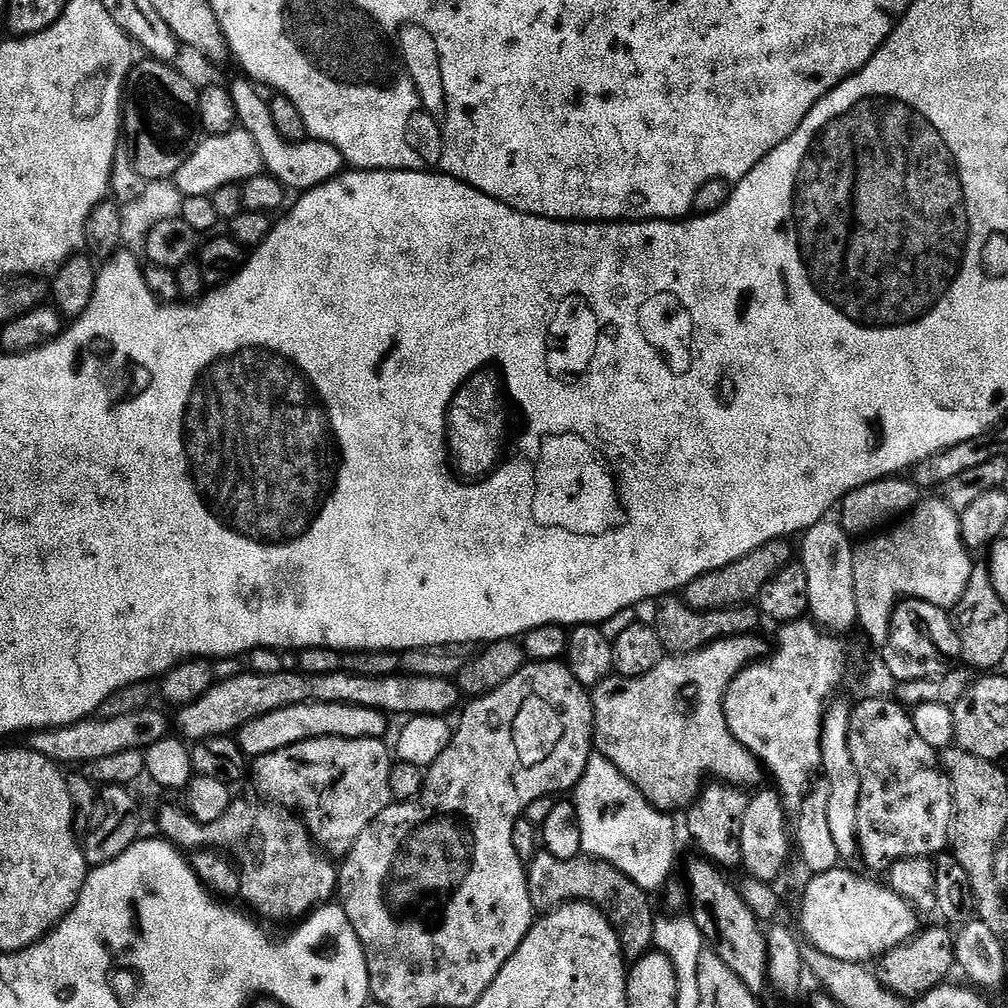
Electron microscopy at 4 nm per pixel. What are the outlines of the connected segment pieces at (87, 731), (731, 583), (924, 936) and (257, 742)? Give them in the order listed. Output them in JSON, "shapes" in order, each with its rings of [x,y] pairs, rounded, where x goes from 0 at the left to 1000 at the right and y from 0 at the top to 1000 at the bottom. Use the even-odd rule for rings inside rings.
{"shapes":[[[[148,700],[109,714],[88,712],[79,714],[76,718],[69,718],[66,722],[46,722],[31,727],[27,731],[26,738],[38,748],[50,752],[61,760],[66,758],[82,760],[97,752],[106,752],[108,748],[121,748],[121,744],[142,746],[144,742],[153,740],[153,736],[162,734],[168,729],[167,718],[169,722],[168,711],[166,714],[155,700]]],[[[778,534],[765,536],[752,542],[752,546],[744,546],[744,550],[724,558],[724,562],[716,562],[712,565],[701,567],[699,571],[688,573],[688,577],[678,583],[677,593],[693,607],[711,607],[745,600],[753,592],[756,581],[760,581],[760,577],[764,577],[764,573],[771,571],[787,555],[788,544],[782,540],[785,539]]],[[[939,920],[921,921],[910,924],[904,933],[893,937],[874,948],[868,957],[867,963],[870,970],[887,986],[891,986],[899,994],[908,994],[918,988],[923,982],[933,979],[941,971],[940,968],[949,959],[948,955],[948,931]]],[[[323,696],[284,700],[260,712],[252,712],[252,716],[240,720],[236,727],[236,737],[244,751],[253,752],[287,742],[290,738],[299,738],[305,734],[314,734],[324,730],[375,734],[384,731],[385,714],[386,711],[382,707],[367,704],[363,700],[324,698]]]]}

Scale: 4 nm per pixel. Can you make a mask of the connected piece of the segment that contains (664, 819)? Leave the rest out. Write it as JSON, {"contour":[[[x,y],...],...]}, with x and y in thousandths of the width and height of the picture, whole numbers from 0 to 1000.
{"contour":[[[588,748],[581,764],[569,783],[569,797],[573,804],[573,815],[577,819],[577,846],[617,863],[636,883],[644,887],[654,886],[664,876],[663,868],[671,857],[671,817],[666,809],[654,806],[600,750]]]}

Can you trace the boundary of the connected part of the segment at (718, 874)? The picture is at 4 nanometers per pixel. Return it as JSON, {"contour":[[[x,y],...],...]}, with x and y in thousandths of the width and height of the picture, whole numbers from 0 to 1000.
{"contour":[[[701,851],[693,852],[687,853],[683,857],[681,893],[685,901],[687,897],[687,902],[685,902],[686,911],[692,919],[692,923],[696,923],[698,932],[704,938],[705,943],[710,944],[712,950],[716,950],[716,954],[720,954],[720,958],[724,958],[724,962],[728,962],[728,966],[732,966],[732,970],[736,970],[736,974],[740,974],[740,978],[745,984],[757,985],[757,980],[761,981],[763,979],[762,930],[759,922],[756,920],[755,914],[751,913],[750,908],[744,903],[744,899],[740,899],[740,895],[734,890],[733,880],[729,876],[725,877],[718,870],[721,868],[705,853]]]}

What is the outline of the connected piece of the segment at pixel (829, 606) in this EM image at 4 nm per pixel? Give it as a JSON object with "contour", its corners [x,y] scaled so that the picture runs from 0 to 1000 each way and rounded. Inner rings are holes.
{"contour":[[[818,514],[813,517],[813,520],[810,520],[808,523],[802,525],[801,528],[797,529],[796,535],[798,536],[792,540],[792,556],[793,559],[797,560],[798,564],[800,565],[800,582],[804,584],[804,597],[802,598],[802,606],[804,608],[805,614],[809,618],[813,619],[818,627],[822,629],[836,629],[835,627],[841,627],[844,623],[848,624],[850,622],[851,616],[849,610],[851,609],[851,597],[847,593],[847,540],[843,535],[840,528],[833,523],[832,519],[828,515]]]}

